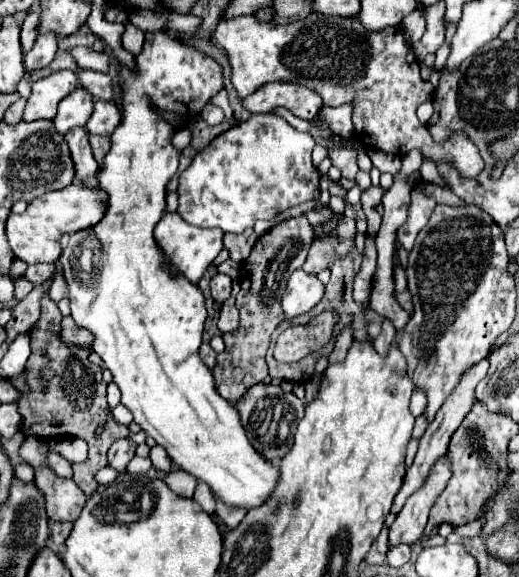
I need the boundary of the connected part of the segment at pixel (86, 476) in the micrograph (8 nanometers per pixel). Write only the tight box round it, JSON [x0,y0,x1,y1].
[19,293,127,495]

